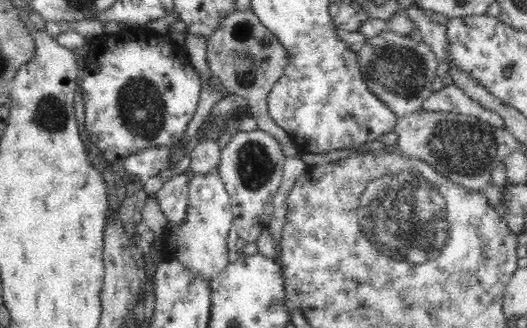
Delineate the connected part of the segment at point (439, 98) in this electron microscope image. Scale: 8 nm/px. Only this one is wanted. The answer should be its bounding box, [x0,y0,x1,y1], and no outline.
[422,84,505,128]

